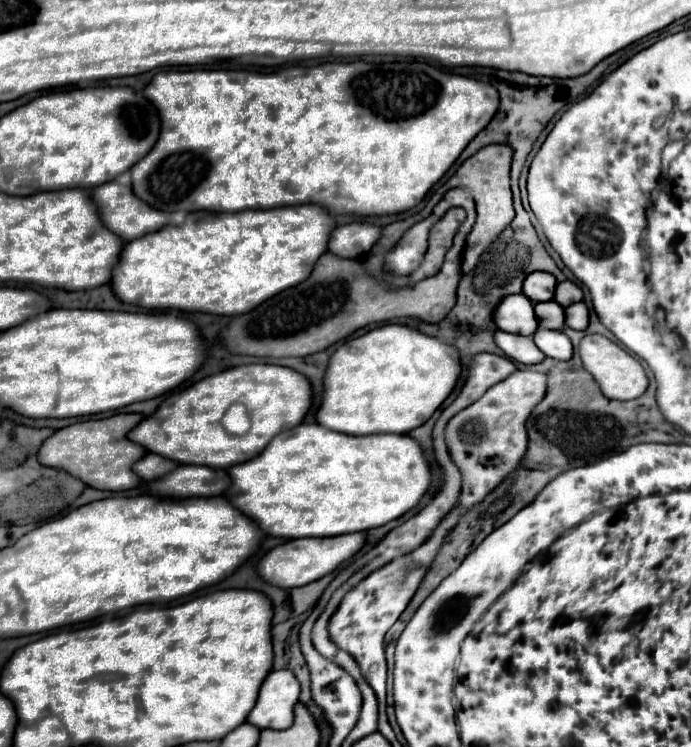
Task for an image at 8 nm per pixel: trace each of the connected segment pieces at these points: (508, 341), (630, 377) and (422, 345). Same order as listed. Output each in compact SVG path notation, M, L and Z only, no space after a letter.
M504 331L494 333L494 343L504 351L504 355L512 361L518 363L540 363L544 359L544 353L534 345L532 337L522 337L522 335L512 335Z
M586 335L578 345L578 355L580 355L582 367L594 377L594 381L600 385L600 391L608 399L630 401L630 399L640 397L648 387L648 377L642 365L632 355L628 355L624 349L620 349L614 341L602 335Z
M382 325L362 337L344 341L328 359L324 371L324 393L316 411L316 423L346 435L376 435L396 433L406 435L426 423L432 413L452 393L460 375L460 357L454 345L446 345L434 337L408 327L408 325Z

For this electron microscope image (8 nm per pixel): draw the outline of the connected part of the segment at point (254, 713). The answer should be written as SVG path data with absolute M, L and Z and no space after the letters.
M288 669L272 671L260 687L260 697L248 713L248 723L258 729L282 731L294 721L294 703L300 695L300 683Z

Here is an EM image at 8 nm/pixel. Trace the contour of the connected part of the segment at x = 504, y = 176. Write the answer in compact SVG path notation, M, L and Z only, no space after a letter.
M490 145L480 149L476 155L466 159L458 167L458 187L472 191L476 201L476 223L466 237L466 247L462 253L462 273L470 273L480 257L480 253L500 235L500 231L514 219L512 193L510 193L510 161L512 149L506 145Z

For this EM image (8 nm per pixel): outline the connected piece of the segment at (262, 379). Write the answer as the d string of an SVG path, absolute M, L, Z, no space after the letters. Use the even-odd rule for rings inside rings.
M240 365L208 375L170 395L152 415L132 429L128 439L142 445L146 451L180 465L228 469L234 463L262 453L270 439L280 431L296 427L310 409L310 403L310 383L298 371L278 365ZM246 429L250 431L242 437L242 431Z

